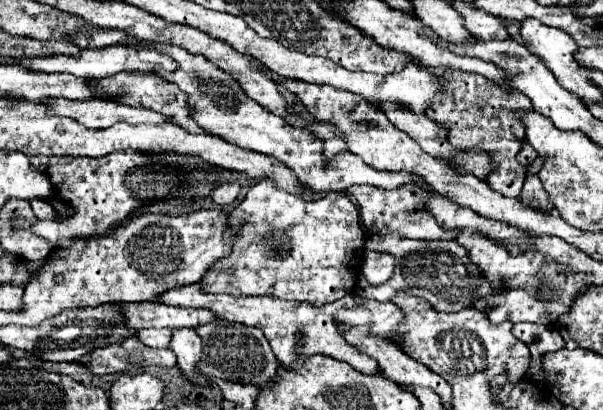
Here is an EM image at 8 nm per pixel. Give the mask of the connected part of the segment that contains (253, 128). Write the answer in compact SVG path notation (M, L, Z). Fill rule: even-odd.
M82 29L82 33L76 35L74 43L80 49L128 43L128 45L156 47L160 53L170 55L172 59L176 59L180 69L176 73L168 73L168 71L160 69L158 75L162 79L168 79L170 83L176 83L184 93L188 93L190 107L192 107L192 119L204 131L210 131L212 135L218 135L238 147L276 157L278 161L286 163L286 167L290 167L298 175L300 183L310 187L312 191L344 191L352 185L374 185L374 187L382 187L382 189L394 189L394 187L402 187L406 183L414 183L414 177L410 173L390 173L390 171L370 169L366 163L362 163L362 159L358 159L358 155L352 155L350 151L342 151L342 153L338 153L338 157L326 159L322 139L318 139L316 135L310 135L308 131L302 131L298 127L286 125L282 117L272 115L270 111L266 111L264 107L260 107L258 103L248 99L248 95L238 85L238 81L234 81L222 69L214 67L214 63L210 63L202 55L192 55L188 51L182 51L182 47L174 47L174 45L138 43L124 31L112 31L112 29L94 29L94 31ZM198 69L208 69L210 77L202 79Z

